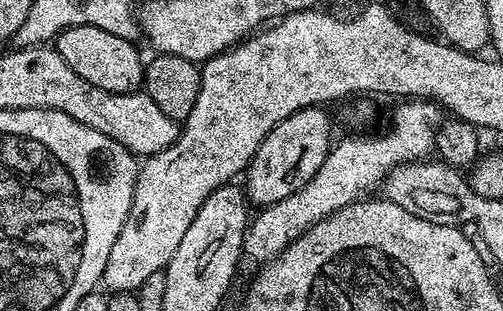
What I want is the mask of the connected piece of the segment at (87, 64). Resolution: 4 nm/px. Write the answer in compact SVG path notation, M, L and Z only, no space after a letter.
M72 26L58 35L52 46L84 78L84 82L92 82L100 90L108 90L112 94L128 94L139 91L144 84L144 59L138 53L138 44L133 40L116 38L116 34L108 34L108 30L100 30L100 26Z

